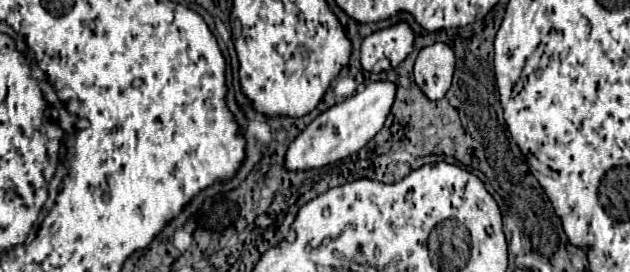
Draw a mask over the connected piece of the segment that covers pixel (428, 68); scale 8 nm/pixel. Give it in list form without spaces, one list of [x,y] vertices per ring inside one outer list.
[[[445,43],[429,45],[417,55],[415,83],[431,101],[445,97],[451,87],[455,61],[454,51]]]

